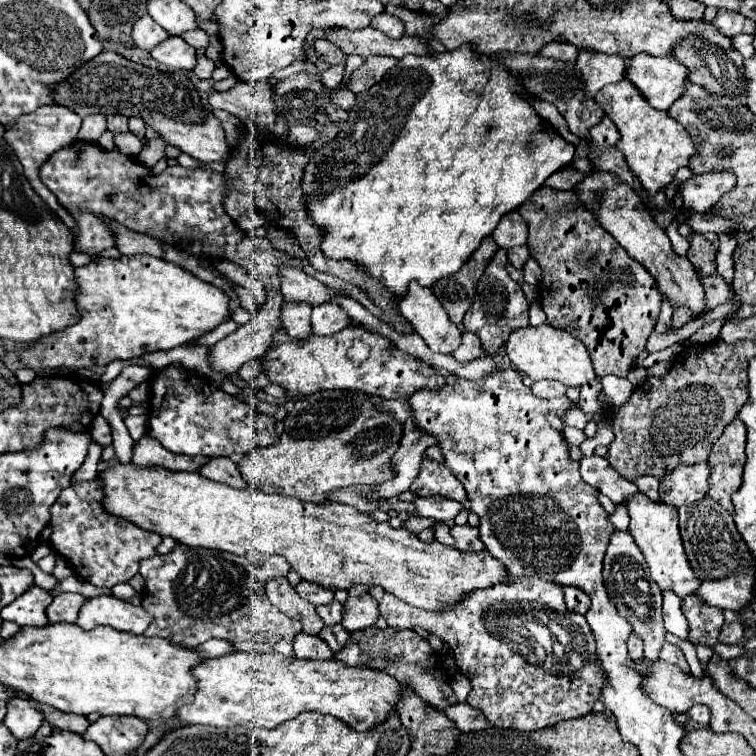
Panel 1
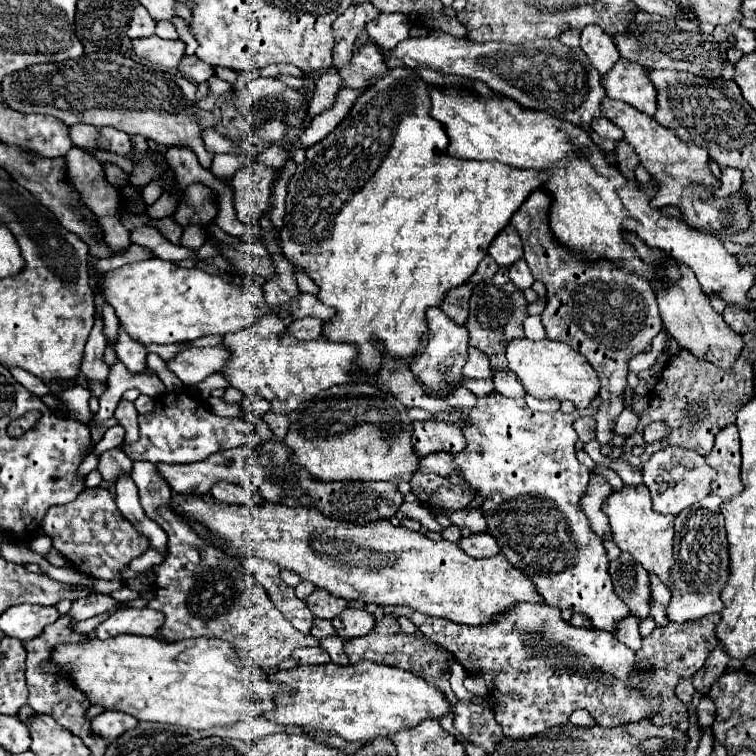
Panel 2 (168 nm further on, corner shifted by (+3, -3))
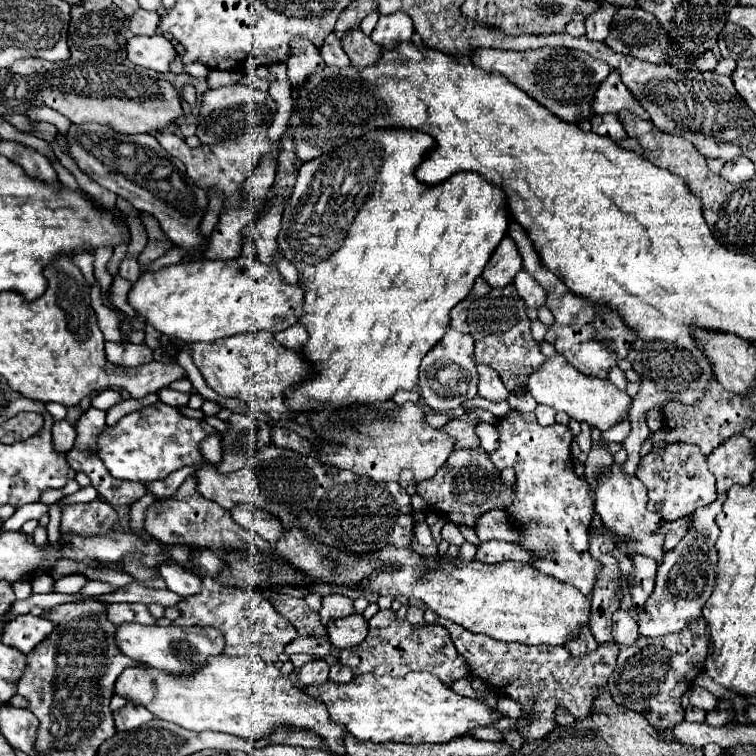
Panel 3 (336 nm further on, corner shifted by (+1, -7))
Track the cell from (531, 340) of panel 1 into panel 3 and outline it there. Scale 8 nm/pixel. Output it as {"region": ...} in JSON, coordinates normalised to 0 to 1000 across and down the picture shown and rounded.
{"region":[[[742,470],[724,475],[716,491],[705,491],[705,496],[700,496],[697,517],[710,533],[721,533],[734,544],[747,544],[755,554],[766,560],[776,560],[779,565],[790,565],[792,570],[803,570],[832,552],[835,525],[827,517],[816,515],[803,501],[790,501],[766,493],[747,475],[742,475]]]}

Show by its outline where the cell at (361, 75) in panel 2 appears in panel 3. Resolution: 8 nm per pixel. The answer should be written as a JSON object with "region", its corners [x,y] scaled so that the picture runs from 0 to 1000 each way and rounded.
{"region":[[[467,36],[454,52],[454,65],[459,70],[459,75],[464,78],[464,86],[472,91],[488,89],[493,83],[499,83],[499,78],[504,75],[504,62],[491,54],[491,49],[480,46],[480,41],[475,36]]]}

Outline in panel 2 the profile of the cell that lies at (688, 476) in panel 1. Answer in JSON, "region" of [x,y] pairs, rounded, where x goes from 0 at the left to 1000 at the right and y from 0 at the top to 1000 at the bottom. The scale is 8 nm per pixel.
{"region":[[[882,591],[864,599],[861,607],[851,615],[848,626],[864,657],[864,673],[877,681],[898,681],[901,676],[911,673],[919,663],[935,657],[940,652],[940,639],[946,634],[946,620],[940,620],[927,602],[901,591]]]}

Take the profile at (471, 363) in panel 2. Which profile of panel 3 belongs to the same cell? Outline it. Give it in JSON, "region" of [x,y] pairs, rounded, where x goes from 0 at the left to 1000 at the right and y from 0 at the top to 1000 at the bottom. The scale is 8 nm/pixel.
{"region":[[[631,483],[631,491],[634,491],[634,517],[631,517],[634,525],[647,530],[668,530],[673,525],[660,496],[649,485]]]}

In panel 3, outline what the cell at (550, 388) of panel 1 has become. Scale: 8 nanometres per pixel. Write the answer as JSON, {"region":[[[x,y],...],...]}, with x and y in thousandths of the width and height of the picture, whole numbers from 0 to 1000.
{"region":[[[710,536],[708,552],[710,552],[710,560],[718,562],[718,565],[734,560],[734,544],[729,538],[721,538],[721,536]]]}

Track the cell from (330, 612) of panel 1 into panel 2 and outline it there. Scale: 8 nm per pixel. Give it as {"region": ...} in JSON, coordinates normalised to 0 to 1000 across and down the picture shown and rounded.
{"region":[[[417,819],[414,832],[411,832],[411,840],[414,840],[417,845],[430,843],[430,840],[443,840],[443,829],[438,827],[435,819]]]}

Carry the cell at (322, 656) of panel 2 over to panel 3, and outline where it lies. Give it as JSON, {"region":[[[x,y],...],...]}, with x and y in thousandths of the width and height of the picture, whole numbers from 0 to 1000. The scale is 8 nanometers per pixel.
{"region":[[[427,872],[411,874],[406,880],[398,882],[398,888],[393,890],[393,901],[398,909],[411,909],[411,906],[427,906],[433,901],[435,893],[435,880]]]}

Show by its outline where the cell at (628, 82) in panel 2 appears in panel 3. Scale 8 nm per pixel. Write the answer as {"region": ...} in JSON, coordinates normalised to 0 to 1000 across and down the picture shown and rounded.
{"region":[[[808,94],[808,99],[792,112],[790,126],[784,128],[784,149],[787,152],[800,152],[800,149],[821,149],[821,147],[835,147],[845,152],[848,157],[858,157],[856,147],[832,126],[832,118],[821,110],[819,99]]]}

